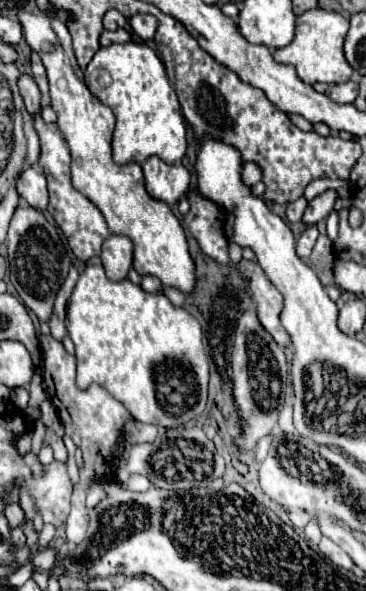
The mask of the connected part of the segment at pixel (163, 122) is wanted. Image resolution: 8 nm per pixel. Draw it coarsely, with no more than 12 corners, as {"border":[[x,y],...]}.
{"border":[[148,45],[102,47],[84,81],[116,117],[116,163],[186,153],[186,125]]}

